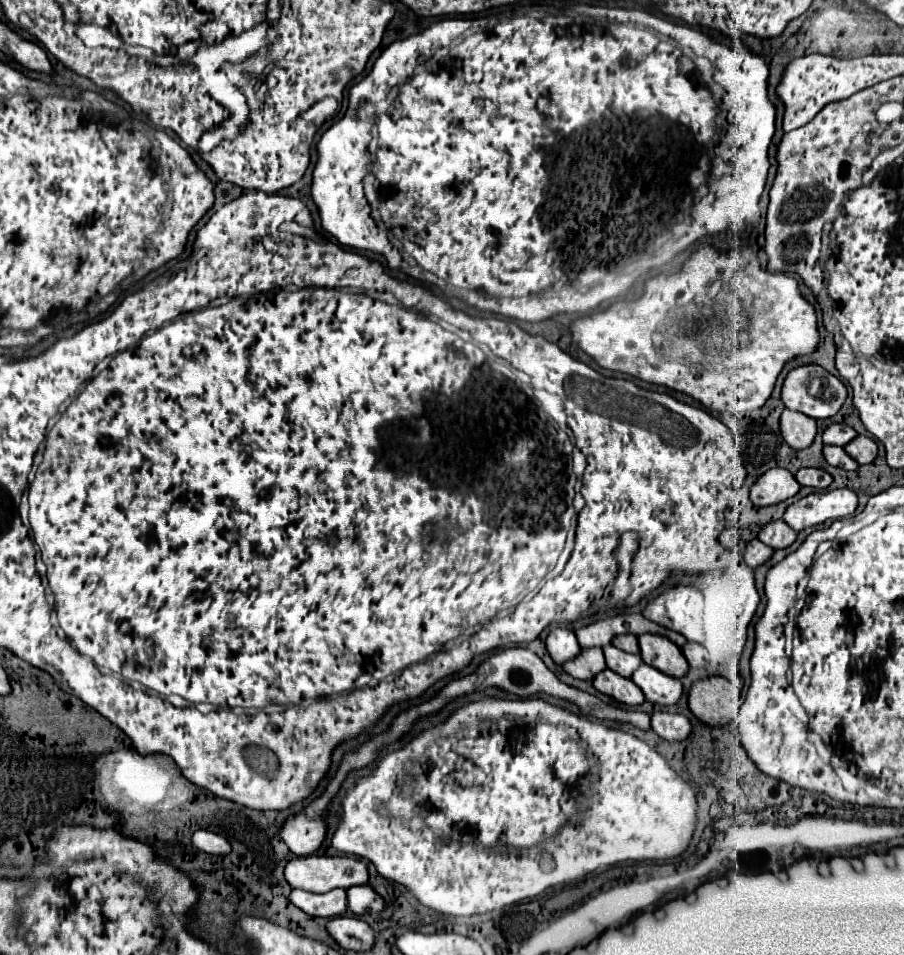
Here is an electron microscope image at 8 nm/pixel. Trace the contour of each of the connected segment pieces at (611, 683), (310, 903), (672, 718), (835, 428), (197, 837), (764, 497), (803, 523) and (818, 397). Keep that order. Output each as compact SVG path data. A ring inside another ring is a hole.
M610 668L596 674L592 684L594 684L596 690L616 698L618 702L624 702L624 704L630 704L630 706L636 706L636 704L644 702L642 690L630 678L622 678L620 674L610 672Z
M342 888L330 890L326 894L314 894L306 890L292 890L290 902L304 910L310 916L324 916L334 918L346 912L346 892Z
M656 710L652 714L652 730L664 740L684 740L690 734L690 720L684 714Z
M832 422L824 428L822 432L822 440L824 444L834 444L834 446L844 446L846 442L850 442L852 438L856 436L856 430L850 428L848 424L838 424L838 422Z
M196 830L192 834L192 846L206 854L228 854L230 852L228 840L208 830Z
M770 468L750 486L750 500L756 506L778 504L800 490L798 480L786 468Z
M836 488L824 492L812 492L798 502L790 504L784 512L784 520L794 530L822 524L824 520L836 520L850 516L858 506L858 498L850 488Z
M804 364L804 366L796 366L788 372L784 384L782 384L782 394L780 394L784 406L788 410L796 410L802 412L810 418L830 418L834 416L840 406L846 400L846 386L840 382L840 378L836 378L834 374L830 374L828 370L824 370L818 364Z

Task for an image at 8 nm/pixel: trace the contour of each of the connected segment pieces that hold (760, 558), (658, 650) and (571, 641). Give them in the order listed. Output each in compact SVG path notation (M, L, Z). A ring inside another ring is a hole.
M750 540L746 544L746 550L744 550L744 560L748 566L754 568L754 566L760 566L762 562L766 562L772 556L772 552L774 550L770 546L762 544L760 540Z
M642 634L638 636L638 644L642 660L660 672L676 678L682 678L688 672L688 662L682 650L668 638L660 638L660 634Z
M564 626L550 628L548 638L546 638L546 648L556 664L564 664L566 660L574 658L574 654L580 652L580 646L578 646L574 632Z

